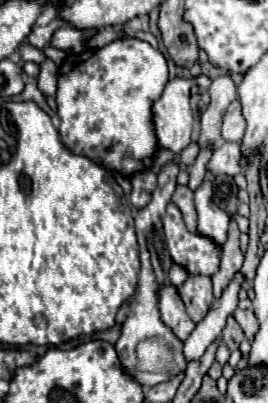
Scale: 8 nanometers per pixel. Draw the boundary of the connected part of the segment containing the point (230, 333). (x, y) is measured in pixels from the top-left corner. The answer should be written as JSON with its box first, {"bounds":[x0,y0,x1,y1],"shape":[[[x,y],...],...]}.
{"bounds":[222,316,246,350],"shape":[[[230,316],[230,318],[228,318],[226,328],[222,330],[222,340],[224,340],[224,344],[226,344],[230,350],[238,350],[240,342],[242,342],[244,338],[246,338],[246,336],[244,336],[242,328],[240,328],[240,326],[238,326],[238,322]]]}

